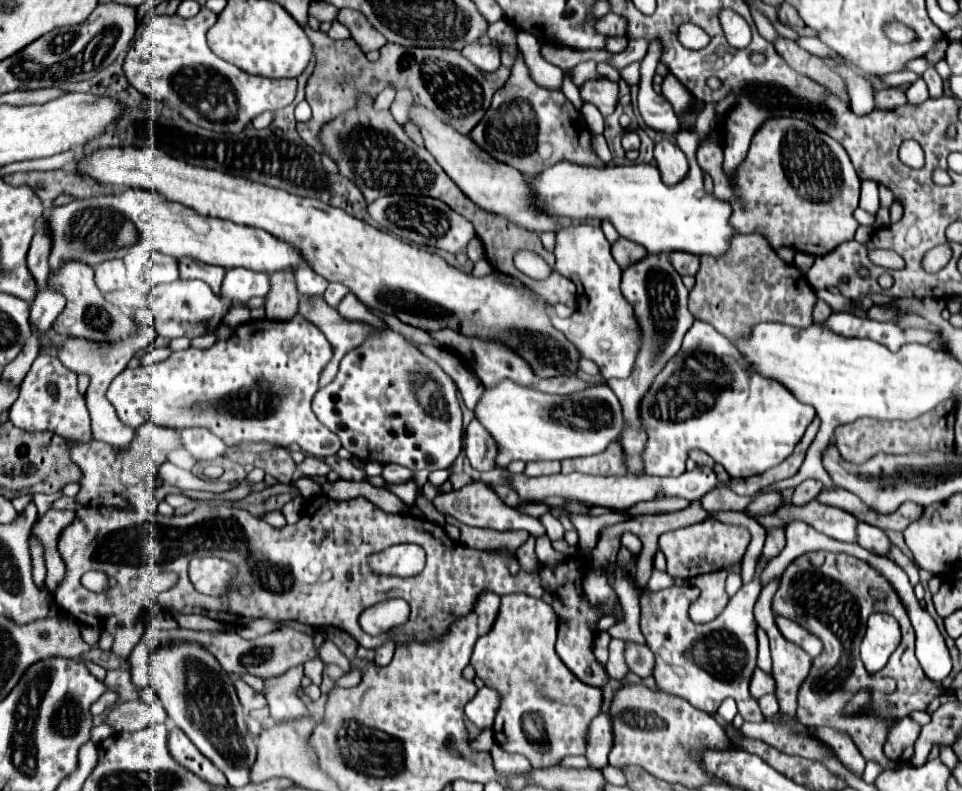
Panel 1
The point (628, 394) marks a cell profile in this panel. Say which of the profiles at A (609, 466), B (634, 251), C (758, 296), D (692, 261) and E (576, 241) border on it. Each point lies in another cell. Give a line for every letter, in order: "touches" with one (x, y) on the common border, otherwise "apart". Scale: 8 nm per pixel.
A: touches (623, 456)
B: touches (636, 262)
C: touches (688, 308)
D: touches (672, 265)
E: touches (636, 323)

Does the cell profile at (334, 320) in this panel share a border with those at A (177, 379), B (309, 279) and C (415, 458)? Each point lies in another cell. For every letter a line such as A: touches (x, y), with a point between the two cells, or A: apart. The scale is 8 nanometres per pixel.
A: touches (326, 339)
B: touches (311, 294)
C: touches (345, 355)

